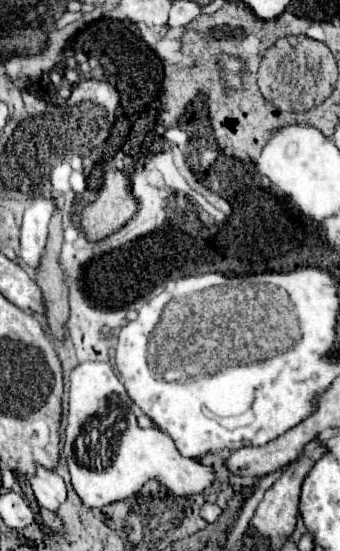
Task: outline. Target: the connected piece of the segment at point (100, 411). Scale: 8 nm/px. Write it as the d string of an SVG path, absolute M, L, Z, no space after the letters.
M82 363L70 373L68 425L60 453L66 459L72 487L82 503L86 507L104 507L136 495L148 479L164 481L164 487L182 497L210 487L214 481L212 469L182 457L166 433L138 427L132 407L134 403L126 387L108 363Z

